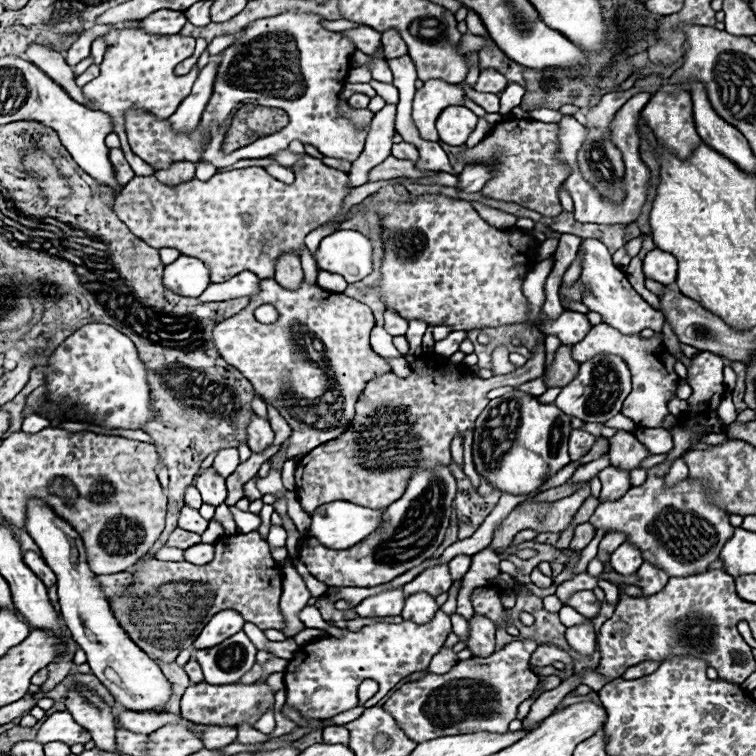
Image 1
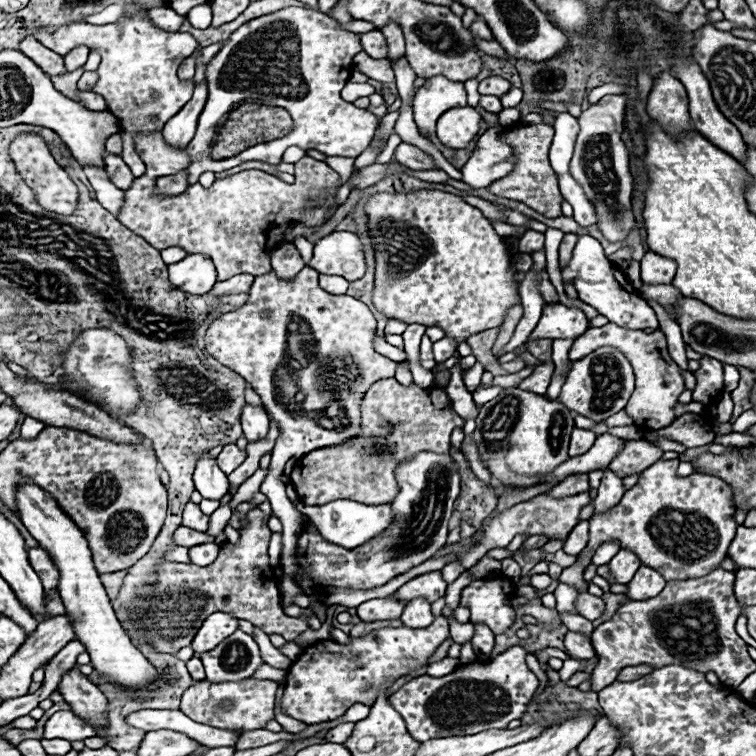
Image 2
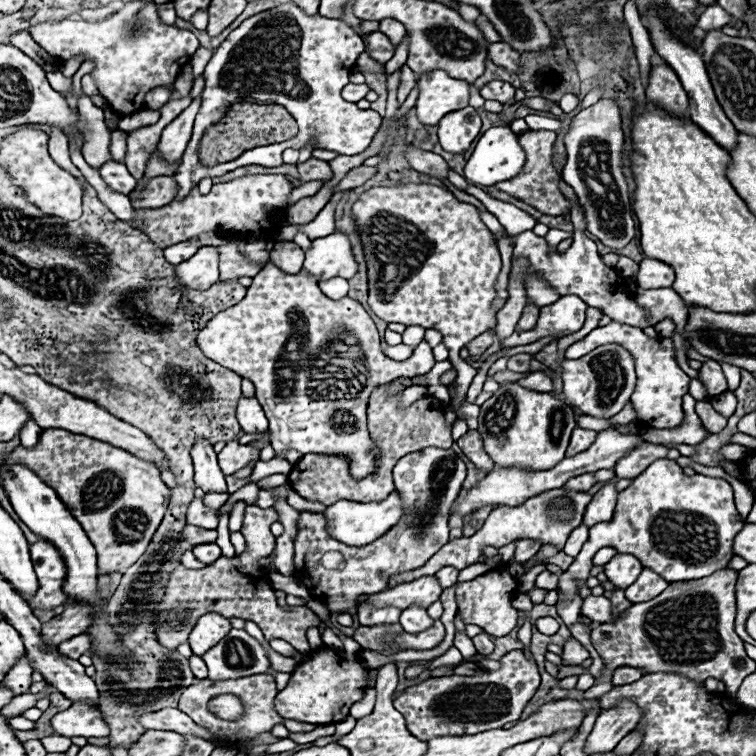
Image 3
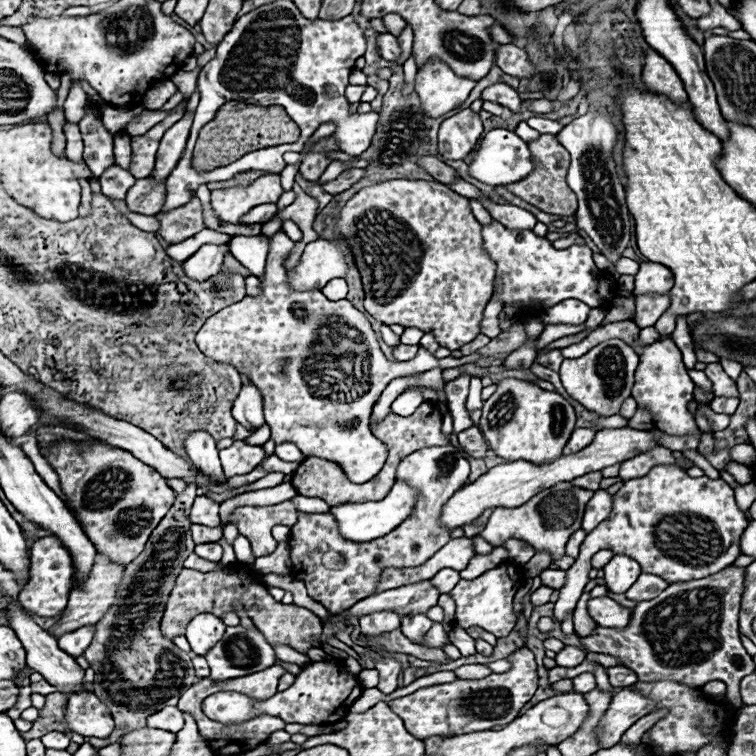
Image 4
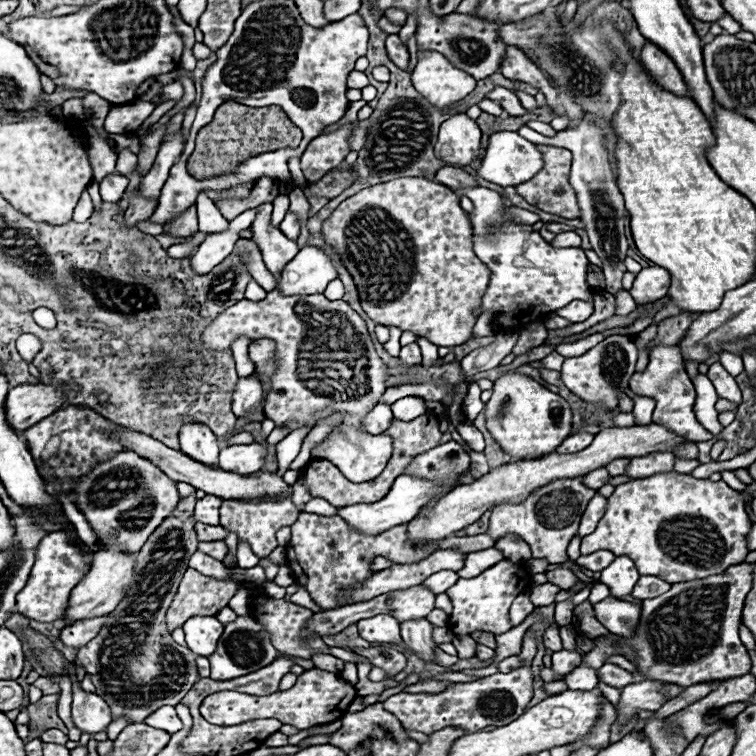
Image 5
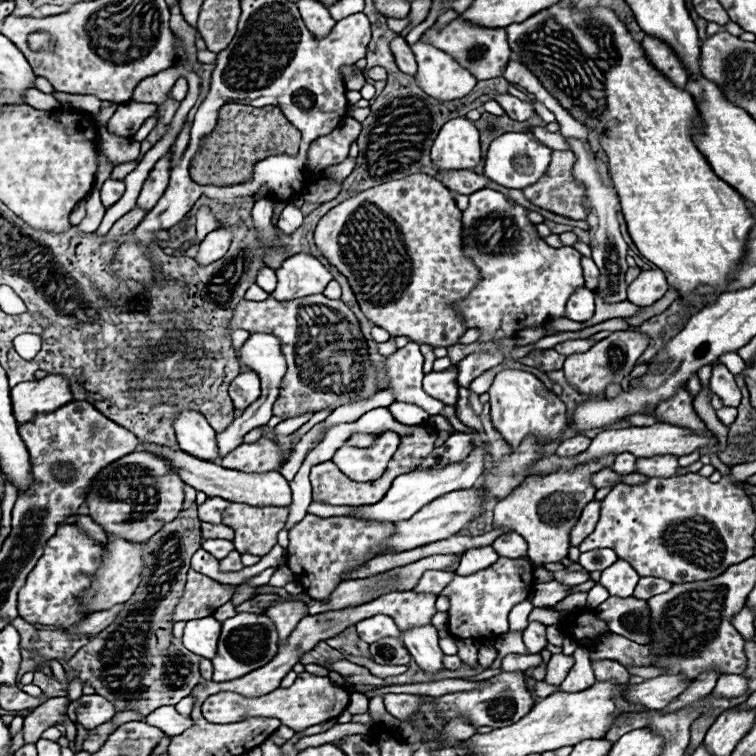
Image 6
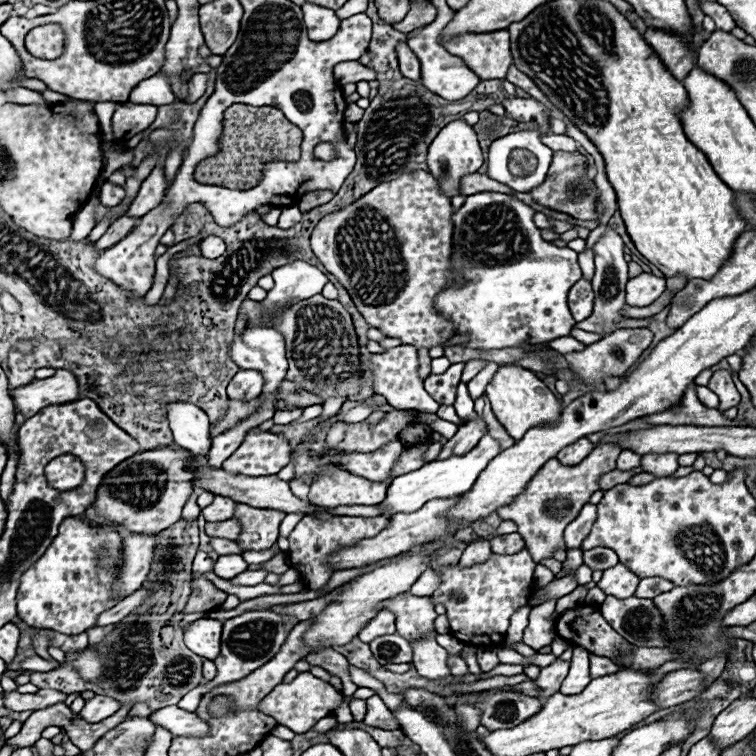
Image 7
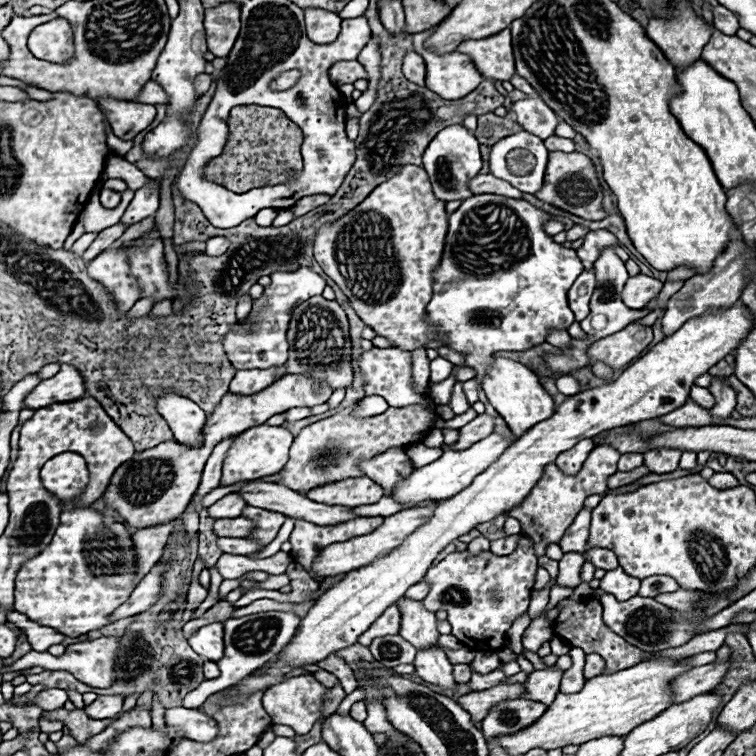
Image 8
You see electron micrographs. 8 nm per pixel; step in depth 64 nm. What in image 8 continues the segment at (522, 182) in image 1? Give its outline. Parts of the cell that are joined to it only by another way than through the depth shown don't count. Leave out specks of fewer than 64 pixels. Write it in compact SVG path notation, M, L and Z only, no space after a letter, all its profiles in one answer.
M550 152L544 186L536 192L536 198L546 204L552 204L560 210L566 210L574 216L580 216L584 220L606 218L606 212L602 210L602 190L600 190L598 178L596 178L596 170L592 166L592 160L580 152L572 152L572 154Z

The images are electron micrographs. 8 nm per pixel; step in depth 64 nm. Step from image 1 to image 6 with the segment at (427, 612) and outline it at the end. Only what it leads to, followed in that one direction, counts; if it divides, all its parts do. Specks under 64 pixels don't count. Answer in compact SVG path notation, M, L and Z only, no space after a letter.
M432 624L424 626L412 626L402 632L402 642L408 648L408 652L414 656L416 664L424 672L438 672L442 670L442 656L444 652L438 648L438 636L436 628Z

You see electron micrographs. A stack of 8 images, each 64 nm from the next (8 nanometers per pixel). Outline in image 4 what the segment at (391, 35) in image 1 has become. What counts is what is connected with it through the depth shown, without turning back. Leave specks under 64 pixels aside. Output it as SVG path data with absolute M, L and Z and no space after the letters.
M386 16L382 22L384 22L386 30L388 30L392 36L400 36L402 30L406 28L406 24L404 24L404 20L400 20L400 16Z

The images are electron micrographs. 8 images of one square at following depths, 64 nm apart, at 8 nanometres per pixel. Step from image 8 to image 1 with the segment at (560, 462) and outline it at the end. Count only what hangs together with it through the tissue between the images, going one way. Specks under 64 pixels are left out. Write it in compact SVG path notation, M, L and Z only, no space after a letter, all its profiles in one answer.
M572 430L570 442L568 442L570 458L572 460L580 460L584 454L588 454L588 450L592 448L594 442L596 442L596 436L592 436L592 434L584 432L584 430Z

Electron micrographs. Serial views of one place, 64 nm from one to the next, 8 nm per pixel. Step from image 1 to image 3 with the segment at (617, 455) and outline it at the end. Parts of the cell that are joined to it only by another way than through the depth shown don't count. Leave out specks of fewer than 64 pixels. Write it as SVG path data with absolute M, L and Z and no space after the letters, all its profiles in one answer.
M650 442L632 448L624 458L616 462L614 466L616 478L636 478L640 472L644 472L644 468L648 468L648 464L652 464L652 460L666 458L666 452L668 452L666 446Z

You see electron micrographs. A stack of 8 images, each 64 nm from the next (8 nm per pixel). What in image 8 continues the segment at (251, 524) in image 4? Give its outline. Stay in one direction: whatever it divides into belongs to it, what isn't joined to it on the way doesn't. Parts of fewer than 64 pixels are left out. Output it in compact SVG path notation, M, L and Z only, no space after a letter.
M246 506L242 516L254 522L254 530L246 538L256 538L256 542L260 542L262 546L270 544L276 538L278 530L280 530L280 526L282 526L282 522L286 518L280 512L270 512L270 510L254 508L254 506Z

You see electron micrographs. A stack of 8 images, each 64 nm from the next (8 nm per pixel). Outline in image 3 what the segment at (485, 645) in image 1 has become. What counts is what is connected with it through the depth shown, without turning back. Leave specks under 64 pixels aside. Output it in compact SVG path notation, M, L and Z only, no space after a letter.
M480 632L478 636L474 636L472 642L474 642L478 654L482 654L482 656L488 656L494 650L494 642L490 640L490 636L486 632Z

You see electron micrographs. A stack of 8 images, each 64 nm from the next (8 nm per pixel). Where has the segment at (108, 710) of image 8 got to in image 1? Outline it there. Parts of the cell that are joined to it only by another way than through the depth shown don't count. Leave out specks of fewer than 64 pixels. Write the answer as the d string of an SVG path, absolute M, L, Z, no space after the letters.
M54 712L52 716L48 716L44 720L44 724L40 726L34 742L40 744L48 744L48 742L62 742L66 746L74 746L74 744L86 744L88 742L88 732L84 732L84 728L80 728L70 712Z

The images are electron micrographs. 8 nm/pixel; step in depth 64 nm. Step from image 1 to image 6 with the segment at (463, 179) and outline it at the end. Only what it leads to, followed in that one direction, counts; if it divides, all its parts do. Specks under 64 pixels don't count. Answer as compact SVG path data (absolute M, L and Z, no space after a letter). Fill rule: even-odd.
M506 132L492 140L486 154L484 176L506 188L518 188L518 190L526 188L528 184L534 184L544 174L544 168L548 168L550 152L552 152L550 148L534 142L524 132ZM522 160L524 160L524 166L520 166Z

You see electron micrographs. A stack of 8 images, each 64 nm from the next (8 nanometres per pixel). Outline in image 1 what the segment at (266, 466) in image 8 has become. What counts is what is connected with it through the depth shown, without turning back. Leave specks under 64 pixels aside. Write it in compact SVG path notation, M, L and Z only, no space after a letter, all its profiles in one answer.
M224 448L224 450L220 450L220 452L216 454L216 458L214 458L214 462L212 462L212 468L214 468L222 478L228 478L228 476L236 470L238 464L240 464L240 460L238 460L238 450L236 450L236 448Z

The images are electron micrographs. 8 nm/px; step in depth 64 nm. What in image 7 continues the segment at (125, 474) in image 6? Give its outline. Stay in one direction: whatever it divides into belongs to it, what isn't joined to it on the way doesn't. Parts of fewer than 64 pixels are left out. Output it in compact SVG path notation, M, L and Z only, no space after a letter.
M162 446L158 450L138 452L120 462L104 476L96 490L96 500L92 502L96 516L104 518L108 524L116 522L120 530L128 530L132 534L156 534L168 528L168 524L180 520L182 506L192 492L192 472L188 472L186 458L198 456Z

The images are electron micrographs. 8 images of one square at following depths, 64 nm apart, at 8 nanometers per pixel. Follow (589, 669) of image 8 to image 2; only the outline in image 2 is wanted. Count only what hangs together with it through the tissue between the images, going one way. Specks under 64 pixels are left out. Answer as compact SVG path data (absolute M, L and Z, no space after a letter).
M640 664L640 666L632 666L632 668L624 668L618 676L618 680L638 680L640 676L646 676L648 672L652 672L654 668L650 664Z

